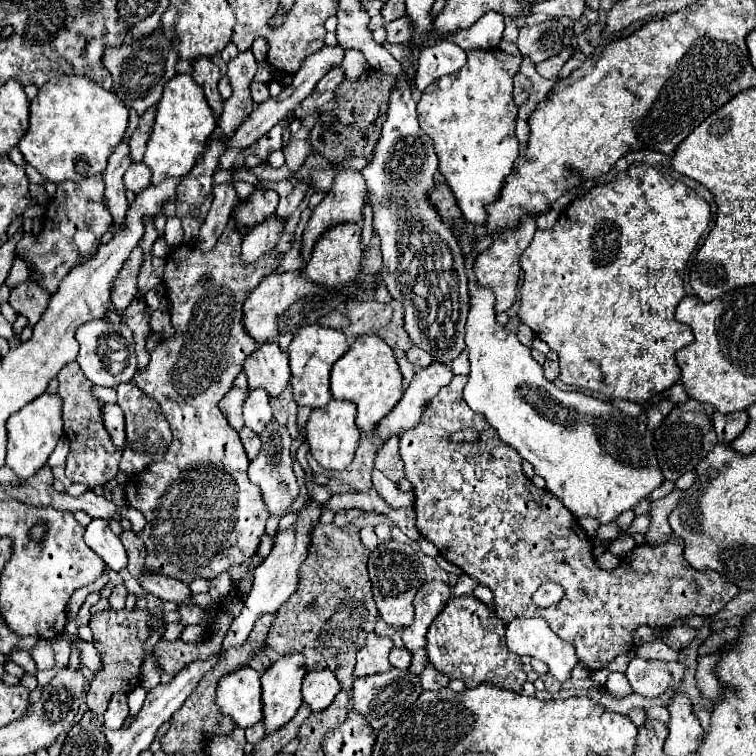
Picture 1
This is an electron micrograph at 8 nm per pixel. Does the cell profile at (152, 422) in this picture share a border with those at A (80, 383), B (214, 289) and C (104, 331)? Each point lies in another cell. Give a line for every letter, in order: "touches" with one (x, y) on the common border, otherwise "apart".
A: touches (119, 461)
B: touches (164, 418)
C: touches (124, 382)

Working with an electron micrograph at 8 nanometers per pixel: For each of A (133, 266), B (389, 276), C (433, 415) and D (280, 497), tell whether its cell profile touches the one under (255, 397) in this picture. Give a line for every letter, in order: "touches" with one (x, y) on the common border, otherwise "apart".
A: apart
B: apart
C: apart
D: touches (265, 426)

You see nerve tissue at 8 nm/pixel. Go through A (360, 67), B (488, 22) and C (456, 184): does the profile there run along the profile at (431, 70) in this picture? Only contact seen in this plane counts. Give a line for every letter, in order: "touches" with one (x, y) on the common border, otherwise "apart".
A: apart
B: touches (457, 44)
C: touches (446, 74)

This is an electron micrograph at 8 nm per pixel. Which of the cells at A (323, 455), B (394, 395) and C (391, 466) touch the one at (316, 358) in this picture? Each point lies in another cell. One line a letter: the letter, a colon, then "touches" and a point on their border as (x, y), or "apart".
A: touches (324, 405)
B: touches (332, 367)
C: apart

